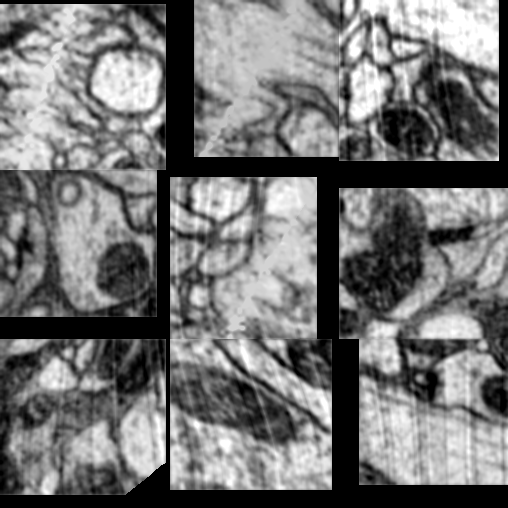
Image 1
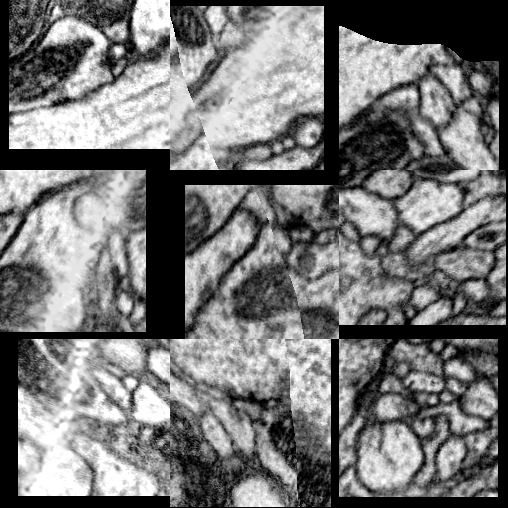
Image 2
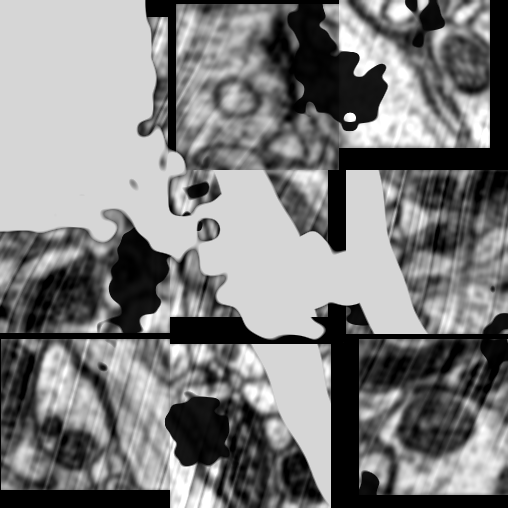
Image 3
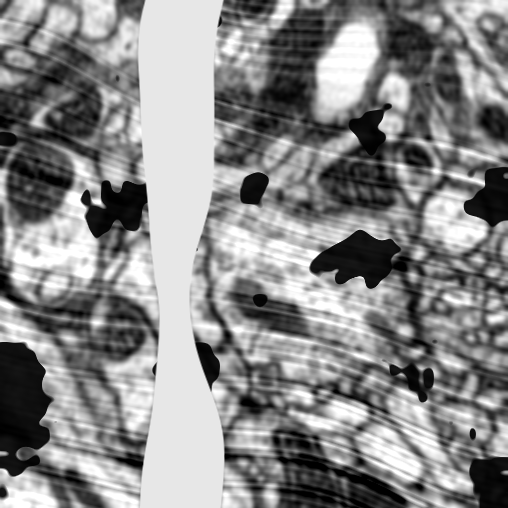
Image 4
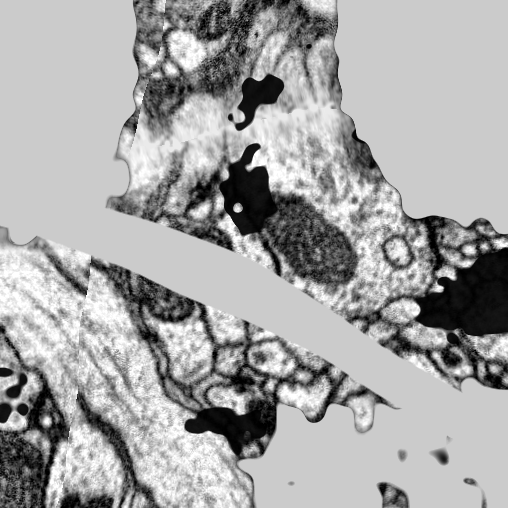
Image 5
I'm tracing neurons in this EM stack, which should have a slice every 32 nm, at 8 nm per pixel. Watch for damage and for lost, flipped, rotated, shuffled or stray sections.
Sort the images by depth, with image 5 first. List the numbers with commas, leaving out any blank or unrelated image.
5, 1, 3, 2, 4

